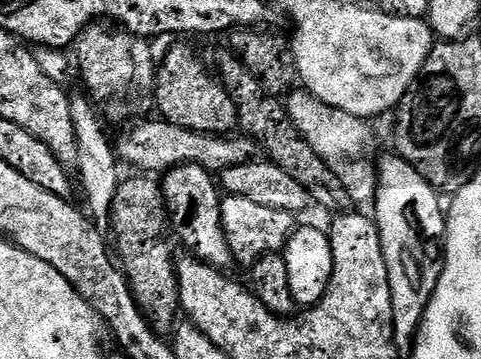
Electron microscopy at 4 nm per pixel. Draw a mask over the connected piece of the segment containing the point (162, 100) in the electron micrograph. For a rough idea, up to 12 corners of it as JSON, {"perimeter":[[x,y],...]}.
{"perimeter":[[185,41],[161,55],[163,119],[201,134],[239,129],[232,96]]}

